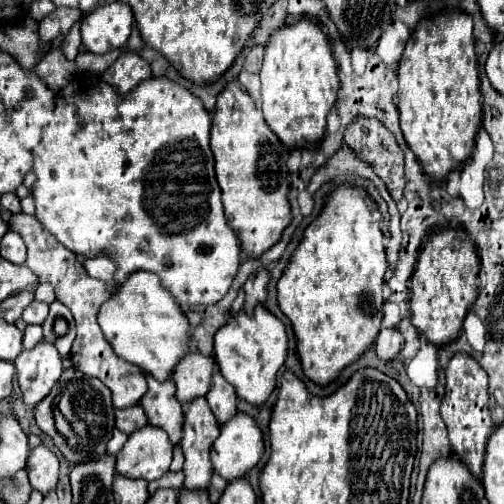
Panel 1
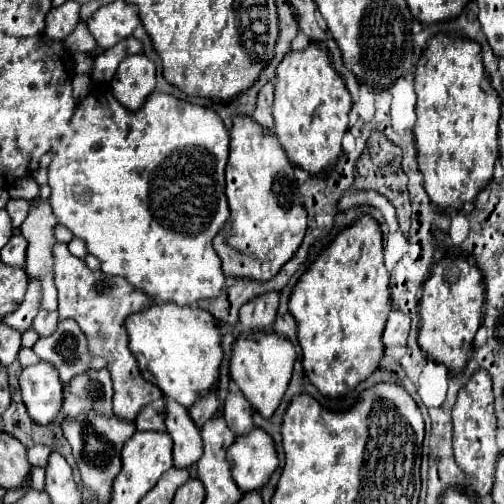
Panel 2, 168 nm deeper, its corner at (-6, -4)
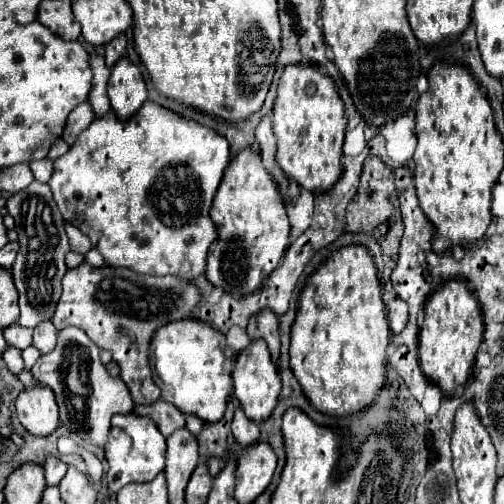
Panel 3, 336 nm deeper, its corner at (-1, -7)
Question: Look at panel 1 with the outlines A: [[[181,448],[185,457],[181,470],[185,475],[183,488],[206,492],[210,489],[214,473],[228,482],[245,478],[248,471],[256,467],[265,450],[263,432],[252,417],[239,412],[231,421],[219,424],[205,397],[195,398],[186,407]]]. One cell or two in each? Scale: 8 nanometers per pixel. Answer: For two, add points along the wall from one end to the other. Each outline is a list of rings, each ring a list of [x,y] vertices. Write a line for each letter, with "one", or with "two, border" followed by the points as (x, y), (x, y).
A: two, border (221, 424), (218, 435), (209, 450), (209, 457), (215, 472)

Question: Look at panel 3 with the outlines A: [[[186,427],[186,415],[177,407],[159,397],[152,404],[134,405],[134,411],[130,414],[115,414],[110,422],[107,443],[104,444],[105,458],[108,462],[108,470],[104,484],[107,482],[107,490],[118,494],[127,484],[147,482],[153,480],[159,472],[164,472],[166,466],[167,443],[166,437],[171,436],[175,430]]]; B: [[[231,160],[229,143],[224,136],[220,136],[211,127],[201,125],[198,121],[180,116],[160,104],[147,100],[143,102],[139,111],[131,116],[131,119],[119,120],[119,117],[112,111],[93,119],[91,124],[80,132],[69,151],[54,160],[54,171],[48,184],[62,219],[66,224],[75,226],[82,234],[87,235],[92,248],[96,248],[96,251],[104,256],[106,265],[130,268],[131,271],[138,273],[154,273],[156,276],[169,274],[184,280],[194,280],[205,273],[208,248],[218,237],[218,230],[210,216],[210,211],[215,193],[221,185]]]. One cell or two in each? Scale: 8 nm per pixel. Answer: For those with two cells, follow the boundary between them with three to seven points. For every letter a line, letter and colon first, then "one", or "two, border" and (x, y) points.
A: two, border (134, 410), (137, 414), (146, 415), (151, 419), (166, 436)
B: one

